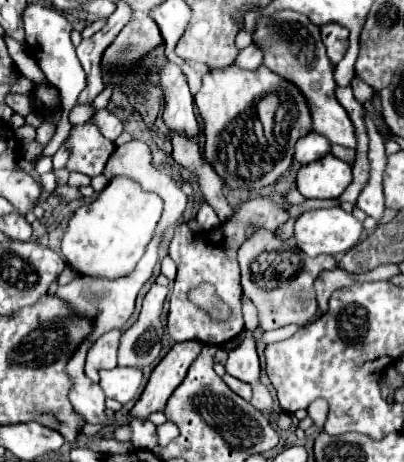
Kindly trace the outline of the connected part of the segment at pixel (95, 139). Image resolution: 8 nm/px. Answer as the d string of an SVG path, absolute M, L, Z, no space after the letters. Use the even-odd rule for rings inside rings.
M92 121L74 125L64 147L68 151L68 163L64 169L78 171L88 177L102 175L106 161L114 151L114 143L108 141Z

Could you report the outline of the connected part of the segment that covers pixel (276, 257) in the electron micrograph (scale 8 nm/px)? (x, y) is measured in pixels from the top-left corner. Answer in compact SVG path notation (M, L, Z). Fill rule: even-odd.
M258 231L238 249L238 263L242 269L244 295L258 309L258 323L264 331L280 329L284 325L308 325L318 317L318 301L314 281L316 277L336 267L336 259L330 255L320 255L316 259L304 255L296 247L294 239L280 239L270 231Z

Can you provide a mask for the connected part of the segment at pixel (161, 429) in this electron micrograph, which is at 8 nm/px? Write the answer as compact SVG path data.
M166 421L164 425L158 425L158 445L168 445L172 439L176 439L180 431L172 421Z

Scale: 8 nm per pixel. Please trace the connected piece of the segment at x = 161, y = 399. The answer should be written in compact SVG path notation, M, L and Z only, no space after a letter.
M176 343L152 371L142 397L130 411L130 417L148 419L152 413L164 411L168 397L184 381L188 367L198 359L202 347L202 343Z

